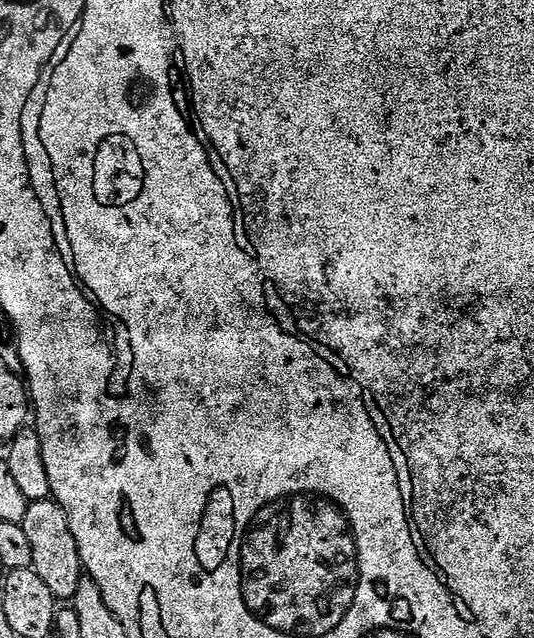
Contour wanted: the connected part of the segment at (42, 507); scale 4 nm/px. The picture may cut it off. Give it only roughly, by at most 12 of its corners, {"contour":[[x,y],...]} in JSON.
{"contour":[[31,501],[21,522],[36,575],[59,602],[84,576],[57,501]]}

